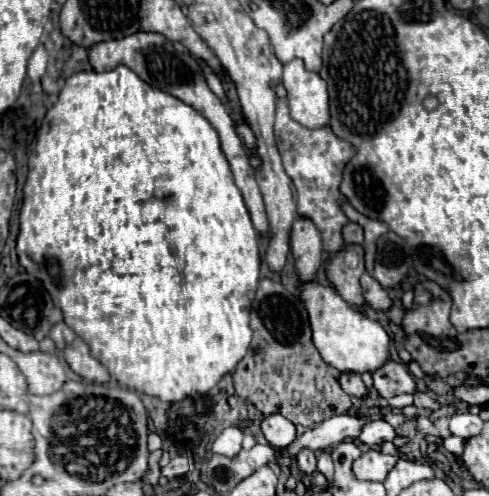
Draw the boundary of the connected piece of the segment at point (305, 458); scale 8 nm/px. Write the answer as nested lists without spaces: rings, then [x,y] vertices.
[[[300,452],[300,456],[296,456],[296,462],[298,462],[298,468],[302,474],[306,476],[312,476],[316,472],[316,454],[314,452]]]

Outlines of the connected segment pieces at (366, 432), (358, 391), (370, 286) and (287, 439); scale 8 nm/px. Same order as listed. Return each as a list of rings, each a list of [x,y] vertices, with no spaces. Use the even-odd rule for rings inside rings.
[[[374,420],[374,422],[368,422],[358,440],[366,446],[374,446],[374,444],[382,444],[386,440],[394,440],[396,438],[396,430],[386,422],[386,420]]]
[[[342,374],[342,376],[340,376],[340,384],[342,384],[344,392],[350,394],[350,396],[356,396],[356,398],[366,398],[366,396],[368,396],[368,388],[366,388],[364,382],[360,380],[360,376]]]
[[[364,274],[360,282],[362,282],[364,300],[366,300],[366,304],[368,304],[372,310],[376,310],[376,312],[386,312],[386,310],[392,308],[392,300],[390,300],[388,292],[386,292],[380,284],[376,284],[376,280],[374,280],[370,274]]]
[[[280,414],[266,416],[262,420],[260,428],[262,428],[262,434],[266,436],[268,444],[274,448],[284,448],[284,446],[292,444],[292,440],[296,438],[296,426]]]

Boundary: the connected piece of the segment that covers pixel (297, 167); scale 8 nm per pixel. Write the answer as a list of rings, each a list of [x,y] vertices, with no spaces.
[[[284,98],[278,100],[276,114],[278,114],[278,150],[282,154],[286,174],[298,188],[298,206],[302,206],[298,208],[298,214],[310,218],[318,226],[318,230],[322,232],[322,246],[326,248],[326,252],[338,252],[340,248],[344,248],[340,230],[348,222],[344,212],[338,208],[338,202],[344,200],[344,196],[340,196],[338,186],[344,164],[354,156],[354,148],[346,140],[340,140],[330,130],[330,126],[308,130],[298,122],[294,122],[288,114],[288,104]]]

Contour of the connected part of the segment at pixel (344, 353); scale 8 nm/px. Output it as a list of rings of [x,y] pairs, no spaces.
[[[314,280],[304,282],[300,284],[300,298],[308,312],[308,320],[312,328],[312,342],[318,348],[324,362],[332,364],[336,370],[374,372],[378,366],[382,366],[390,358],[388,356],[390,338],[386,330],[378,322],[366,318],[360,310],[350,306],[346,300],[342,300],[334,288],[322,286]]]

